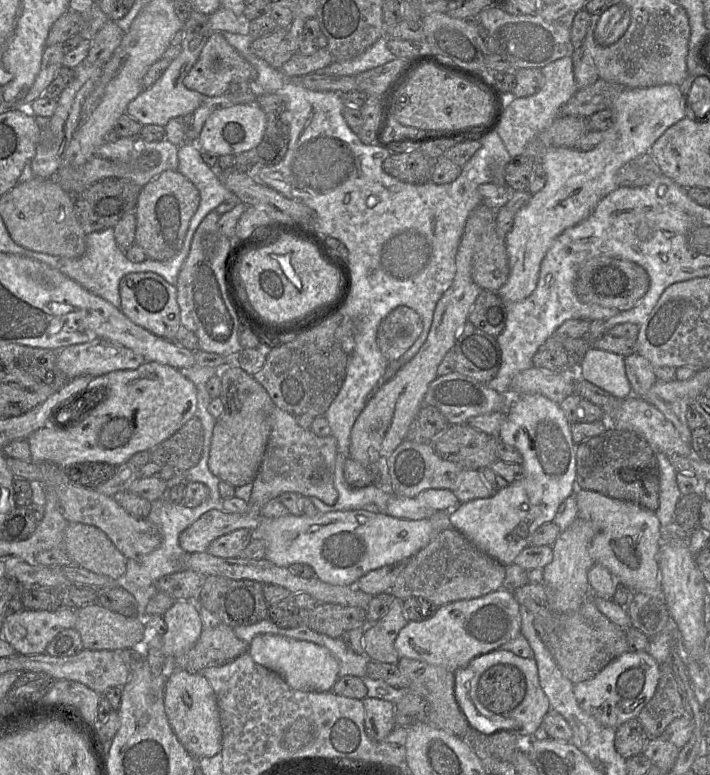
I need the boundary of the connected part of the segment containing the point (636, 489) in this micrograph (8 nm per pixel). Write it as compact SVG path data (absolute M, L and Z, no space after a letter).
M610 425L602 434L576 444L576 489L595 491L655 511L660 484L657 452L637 434Z

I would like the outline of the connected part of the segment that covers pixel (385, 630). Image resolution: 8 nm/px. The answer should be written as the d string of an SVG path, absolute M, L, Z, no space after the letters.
M403 600L392 602L388 612L375 624L368 624L363 634L364 653L370 660L397 664L400 659L394 641L409 621L403 613Z

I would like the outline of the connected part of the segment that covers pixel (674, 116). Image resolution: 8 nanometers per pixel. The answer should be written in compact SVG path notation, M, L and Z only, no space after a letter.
M664 84L664 85L657 85L657 86L651 86L651 87L644 87L644 88L625 88L622 89L614 101L611 104L610 109L613 111L614 114L614 123L611 127L606 129L604 131L604 137L603 140L592 150L590 151L582 151L577 148L567 148L567 147L551 147L547 150L541 161L535 161L535 162L541 162L543 164L547 180L544 185L544 187L538 191L537 193L533 194L530 201L527 205L522 207L517 214L515 215L513 226L510 229L510 231L507 233L505 237L505 245L506 250L508 254L508 260L509 260L509 276L506 281L506 283L496 292L497 295L503 300L504 303L512 303L512 302L518 302L521 300L524 300L527 298L536 288L538 279L539 279L539 272L540 272L540 265L541 262L554 242L554 240L567 228L574 226L584 219L586 219L592 211L595 209L595 207L598 205L598 203L609 193L614 191L616 188L618 188L617 184L617 171L620 167L622 167L625 163L628 161L642 155L645 153L650 153L650 149L652 145L655 143L655 141L673 124L683 119L685 116L685 112L683 109L683 95L681 92L680 85L677 84Z

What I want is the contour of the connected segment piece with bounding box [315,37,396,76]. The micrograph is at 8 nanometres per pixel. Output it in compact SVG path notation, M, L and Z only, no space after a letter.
M381 37L355 58L343 62L333 61L327 67L315 73L323 73L329 76L356 76L362 72L384 65L396 59L387 47L388 40L386 37Z

